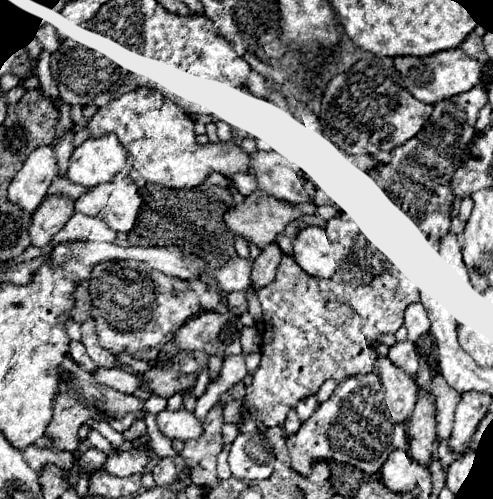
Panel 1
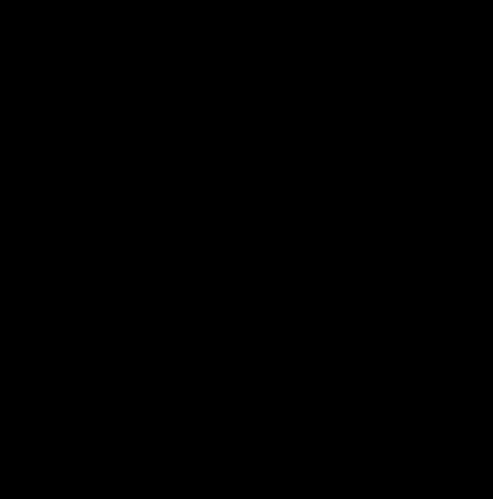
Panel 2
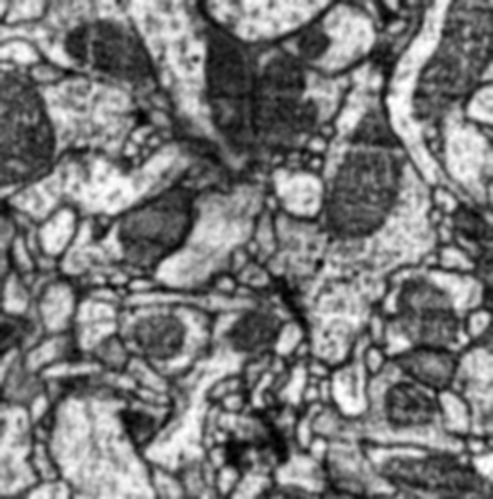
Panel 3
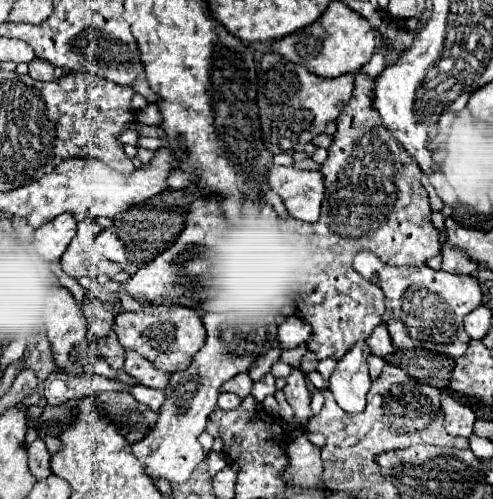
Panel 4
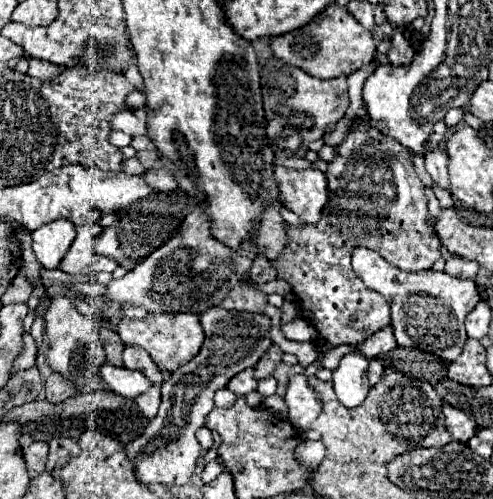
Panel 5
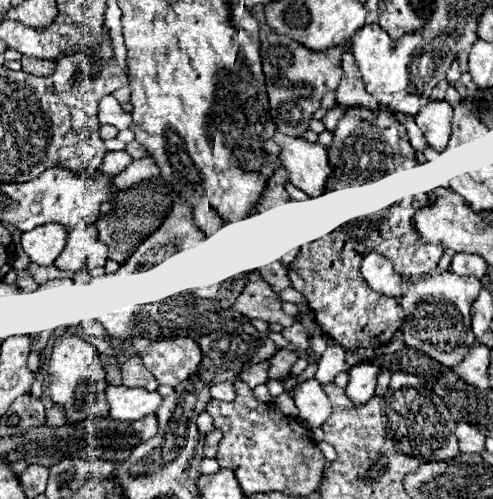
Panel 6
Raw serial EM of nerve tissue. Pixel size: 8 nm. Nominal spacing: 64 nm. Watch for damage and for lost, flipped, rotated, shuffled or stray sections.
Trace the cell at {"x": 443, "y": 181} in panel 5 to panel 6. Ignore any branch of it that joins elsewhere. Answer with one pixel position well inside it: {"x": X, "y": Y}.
{"x": 435, "y": 119}

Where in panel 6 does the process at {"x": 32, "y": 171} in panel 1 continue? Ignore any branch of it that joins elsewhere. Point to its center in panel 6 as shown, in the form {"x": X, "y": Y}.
{"x": 15, "y": 379}

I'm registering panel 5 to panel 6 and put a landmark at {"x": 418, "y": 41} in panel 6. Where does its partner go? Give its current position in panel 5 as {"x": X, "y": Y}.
{"x": 422, "y": 77}

